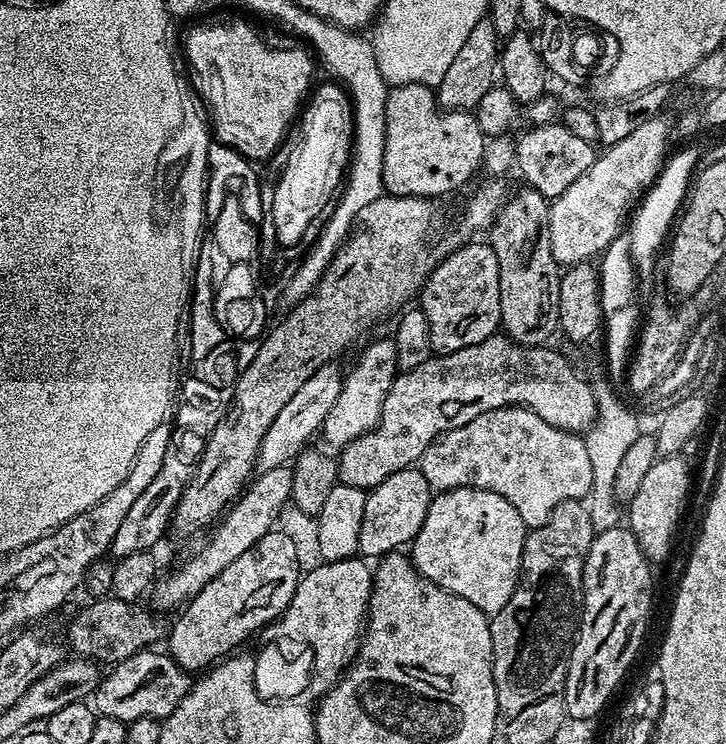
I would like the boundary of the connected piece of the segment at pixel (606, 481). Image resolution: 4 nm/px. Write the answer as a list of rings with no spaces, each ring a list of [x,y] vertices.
[[[608,382],[596,384],[596,410],[598,419],[584,436],[586,454],[590,454],[590,474],[592,475],[592,488],[588,491],[586,503],[590,522],[596,532],[605,532],[608,528],[617,527],[622,520],[622,512],[618,507],[618,501],[614,494],[614,478],[618,475],[618,466],[622,463],[622,457],[626,450],[642,434],[642,428],[636,421],[636,416],[615,396],[613,385]]]

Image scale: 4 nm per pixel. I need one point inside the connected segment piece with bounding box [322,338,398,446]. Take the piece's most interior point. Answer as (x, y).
(359, 407)

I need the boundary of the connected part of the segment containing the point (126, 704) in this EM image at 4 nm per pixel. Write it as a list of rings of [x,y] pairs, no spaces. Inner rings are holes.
[[[164,650],[135,652],[130,658],[111,665],[109,672],[112,673],[105,675],[96,686],[94,708],[99,715],[116,718],[125,725],[147,716],[163,721],[186,698],[194,683],[193,677]]]

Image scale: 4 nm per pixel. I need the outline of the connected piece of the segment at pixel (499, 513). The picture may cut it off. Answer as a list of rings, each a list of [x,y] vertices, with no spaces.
[[[451,488],[448,492],[436,492],[433,495],[430,510],[426,510],[426,522],[422,522],[422,530],[418,530],[411,542],[410,559],[430,582],[453,592],[455,596],[466,598],[466,602],[474,602],[478,610],[495,614],[502,610],[502,606],[506,606],[506,602],[510,602],[510,594],[514,594],[516,583],[520,581],[524,531],[525,526],[518,510],[514,510],[514,506],[510,506],[502,494],[481,488]]]

